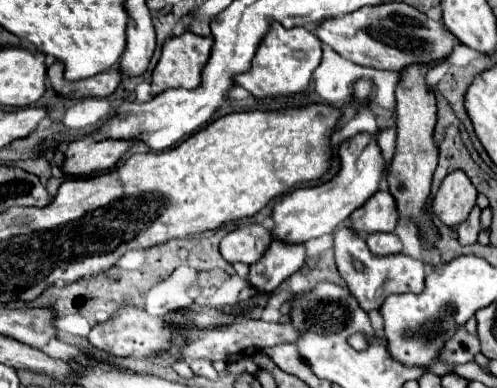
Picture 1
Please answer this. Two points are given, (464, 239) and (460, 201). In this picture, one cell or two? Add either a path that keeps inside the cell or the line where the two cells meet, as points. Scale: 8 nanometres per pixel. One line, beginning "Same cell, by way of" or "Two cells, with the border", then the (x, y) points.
Two cells, with the border (455, 230), (462, 222), (465, 222), (465, 219), (468, 219), (470, 212), (475, 208), (475, 206)

